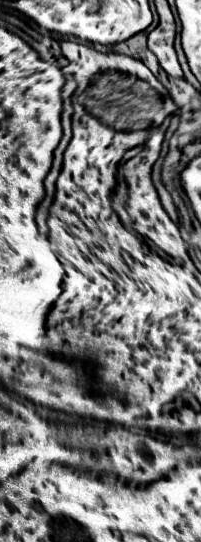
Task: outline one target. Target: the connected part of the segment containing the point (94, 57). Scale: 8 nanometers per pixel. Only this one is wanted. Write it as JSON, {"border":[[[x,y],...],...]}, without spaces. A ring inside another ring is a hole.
{"border":[[[69,41],[61,47],[61,55],[67,57],[69,61],[67,69],[73,71],[73,77],[77,83],[81,83],[81,87],[87,87],[91,75],[97,75],[99,71],[127,71],[147,81],[161,95],[167,95],[165,87],[155,79],[155,75],[139,59],[119,55],[119,53],[102,53],[88,45],[69,43]]]}

